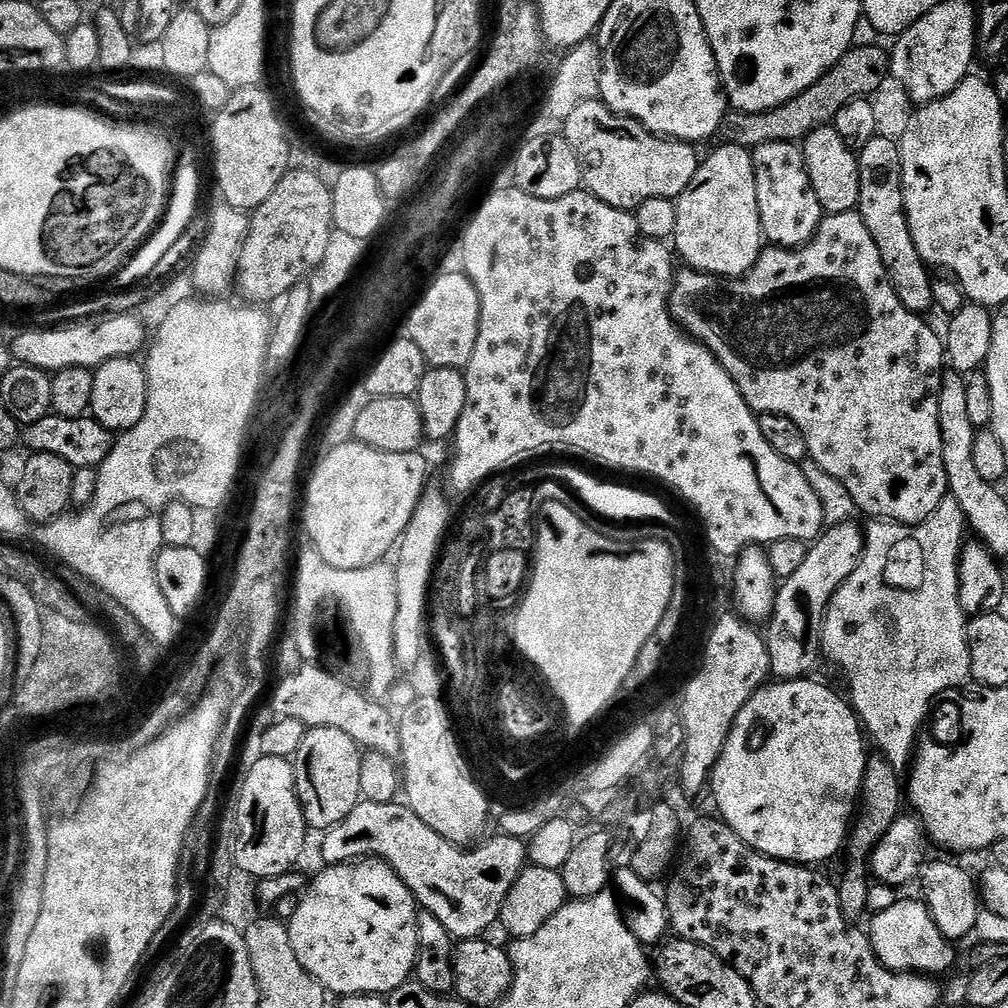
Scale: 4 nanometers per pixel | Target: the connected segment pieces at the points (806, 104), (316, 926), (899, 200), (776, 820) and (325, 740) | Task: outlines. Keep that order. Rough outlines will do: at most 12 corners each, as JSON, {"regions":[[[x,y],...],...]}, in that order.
{"regions":[[[880,46],[851,47],[814,86],[765,112],[729,111],[722,136],[802,142],[890,76]],[[333,864],[287,921],[337,997],[416,970],[418,905],[390,865]],[[899,143],[858,162],[858,211],[906,310],[933,311],[934,276],[906,214]],[[812,679],[742,706],[710,793],[746,846],[820,866],[870,752]],[[310,728],[296,751],[309,829],[360,803],[362,749],[348,732]]]}

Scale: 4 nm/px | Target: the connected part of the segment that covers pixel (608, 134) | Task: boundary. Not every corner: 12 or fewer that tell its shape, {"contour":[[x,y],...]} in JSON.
{"contour":[[600,100],[562,121],[582,184],[632,212],[675,200],[701,157]]}

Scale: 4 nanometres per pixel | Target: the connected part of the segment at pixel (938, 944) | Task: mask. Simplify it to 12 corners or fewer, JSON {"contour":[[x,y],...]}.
{"contour":[[900,898],[866,936],[884,967],[940,974],[953,945],[927,907]]}

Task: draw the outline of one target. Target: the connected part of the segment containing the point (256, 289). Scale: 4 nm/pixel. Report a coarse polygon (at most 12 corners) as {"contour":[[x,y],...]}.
{"contour":[[290,170],[251,213],[236,264],[268,306],[319,269],[332,190]]}

